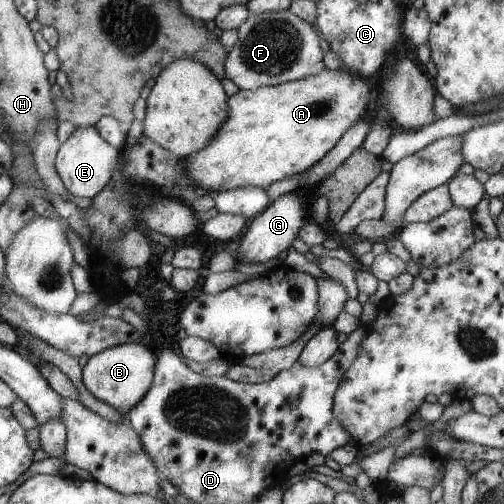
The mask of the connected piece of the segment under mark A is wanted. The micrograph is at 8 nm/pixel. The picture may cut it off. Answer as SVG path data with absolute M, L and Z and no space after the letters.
M324 68L322 72L318 72L318 74L314 74L314 76L306 76L306 78L280 83L272 87L262 87L255 91L239 89L238 94L229 98L231 115L228 116L227 123L224 124L219 134L216 135L216 138L212 140L212 144L208 144L206 148L203 148L200 152L196 152L195 155L183 158L184 164L188 166L188 173L192 180L194 180L196 184L202 185L208 192L214 190L214 194L220 191L238 188L238 186L262 186L262 188L266 189L268 184L304 172L304 170L308 170L308 168L312 168L320 159L323 159L324 156L332 150L332 146L336 144L336 140L342 139L359 120L362 120L360 116L362 116L362 112L364 112L364 108L366 108L368 94L370 94L370 88L366 86L364 76L360 76L360 78L354 80L354 78L350 76L350 72L345 68L338 68L338 70L328 70L328 68Z

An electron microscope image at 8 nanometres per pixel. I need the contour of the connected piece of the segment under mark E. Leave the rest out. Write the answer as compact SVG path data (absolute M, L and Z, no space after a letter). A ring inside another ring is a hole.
M94 125L78 127L65 140L55 156L55 168L62 179L66 191L81 198L94 199L108 183L118 164L120 150L115 145L108 144L107 140L100 136L99 129Z

